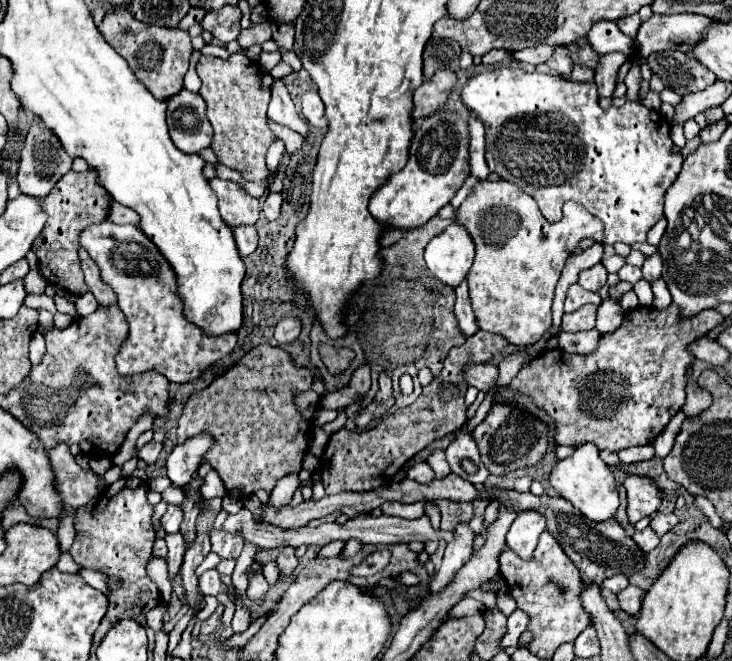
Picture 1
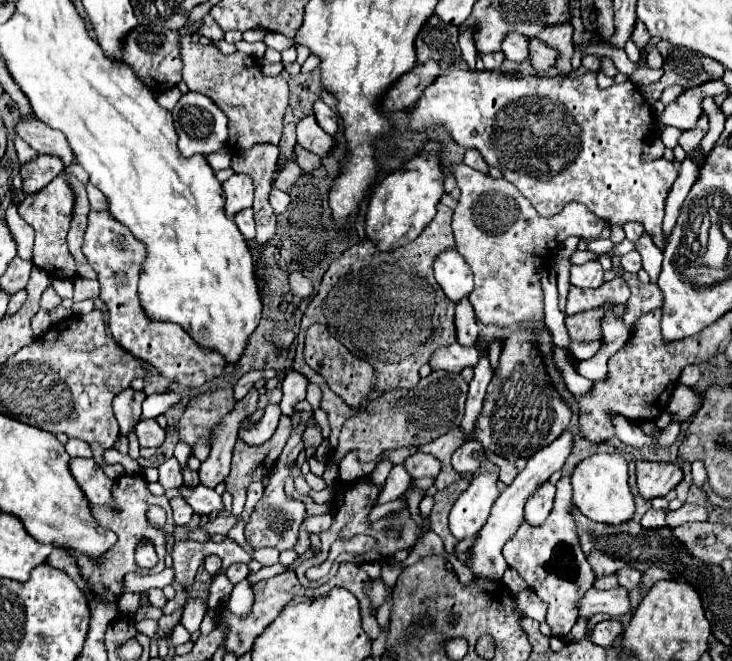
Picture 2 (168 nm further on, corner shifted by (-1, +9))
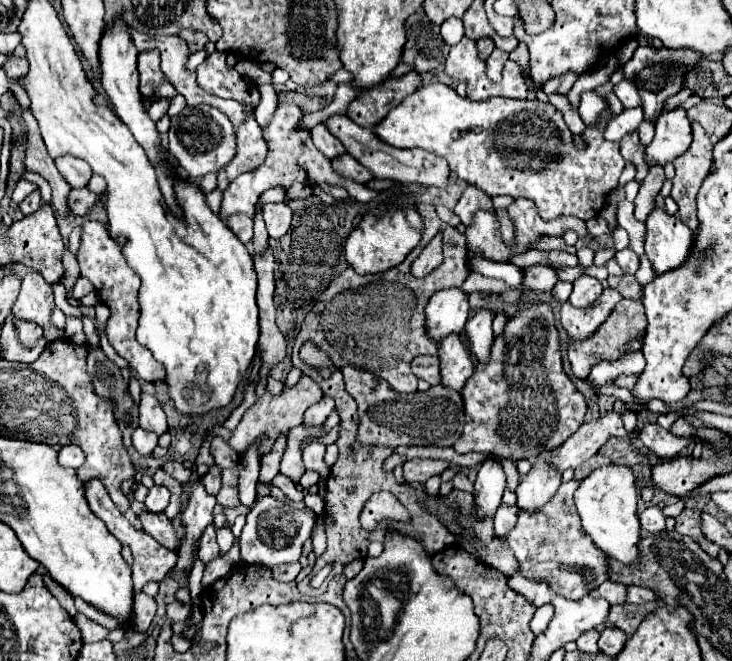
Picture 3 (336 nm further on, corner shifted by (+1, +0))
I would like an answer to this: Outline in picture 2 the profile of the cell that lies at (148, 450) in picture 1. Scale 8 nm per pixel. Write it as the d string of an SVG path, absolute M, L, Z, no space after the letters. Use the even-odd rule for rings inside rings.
M142 419L136 425L136 435L140 447L160 447L166 437L166 431L156 423L156 419Z

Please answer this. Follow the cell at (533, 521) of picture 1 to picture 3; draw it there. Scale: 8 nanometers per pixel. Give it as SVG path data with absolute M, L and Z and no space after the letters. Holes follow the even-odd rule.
M540 452L530 472L518 484L516 496L520 508L534 512L534 508L546 504L546 500L550 500L550 496L554 496L554 492L562 484L562 472L558 472L556 464L550 462L552 456L554 452Z

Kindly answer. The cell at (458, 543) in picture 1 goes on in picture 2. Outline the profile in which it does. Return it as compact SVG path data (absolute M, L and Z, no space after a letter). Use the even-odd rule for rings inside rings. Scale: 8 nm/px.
M482 471L470 483L470 487L458 497L450 511L450 533L462 541L474 537L488 519L488 511L500 493L496 487L498 475Z

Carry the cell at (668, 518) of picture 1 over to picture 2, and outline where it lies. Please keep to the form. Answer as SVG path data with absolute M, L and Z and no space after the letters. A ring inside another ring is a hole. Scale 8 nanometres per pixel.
M684 503L676 511L670 511L670 509L666 511L666 525L668 527L676 527L676 525L682 525L688 521L706 521L706 519L708 519L706 509L692 505L692 503Z

